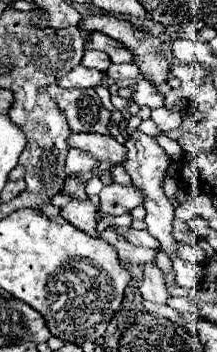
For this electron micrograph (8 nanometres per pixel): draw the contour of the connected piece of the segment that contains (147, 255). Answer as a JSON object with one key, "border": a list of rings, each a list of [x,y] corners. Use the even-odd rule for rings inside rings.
{"border":[[[106,228],[102,232],[102,238],[118,250],[118,258],[120,258],[122,264],[138,264],[140,260],[154,260],[154,250],[132,246],[122,236],[118,236],[112,228]]]}

